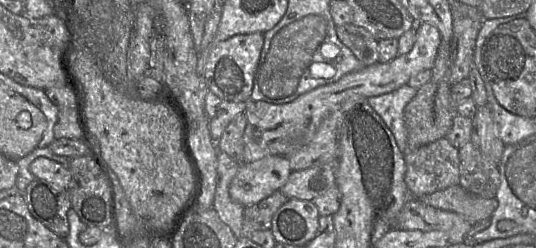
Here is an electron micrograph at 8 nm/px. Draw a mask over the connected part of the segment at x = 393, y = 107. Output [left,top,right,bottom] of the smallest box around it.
[368,84,417,153]

